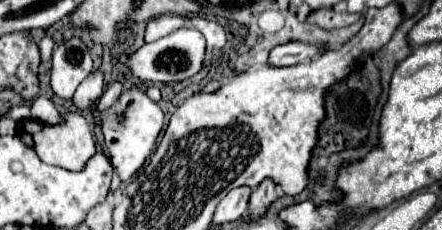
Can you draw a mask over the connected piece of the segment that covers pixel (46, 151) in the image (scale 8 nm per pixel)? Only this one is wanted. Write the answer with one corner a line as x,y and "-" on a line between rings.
63,112
63,118
67,120
65,126
45,126
41,128
39,132
35,132
35,124
41,124
41,122
35,122
35,120
23,120
19,122
19,130
17,130
17,136
37,152
37,156
45,162
45,164
51,164
51,166
59,166
59,168
65,168
65,170
83,170
85,168
85,162
89,162
89,158
93,158
93,154
97,152
95,150
95,134
93,130
89,128
87,120
79,114
79,112

